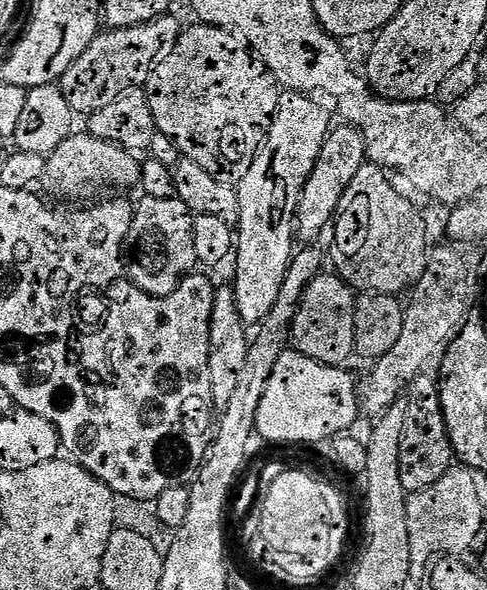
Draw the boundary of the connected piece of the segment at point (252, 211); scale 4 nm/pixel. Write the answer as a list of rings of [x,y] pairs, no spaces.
[[[294,92],[279,95],[279,110],[275,113],[273,124],[267,133],[267,139],[259,147],[249,172],[237,183],[239,192],[239,224],[237,227],[237,245],[233,251],[235,262],[235,282],[233,289],[237,296],[237,308],[243,321],[259,324],[277,302],[282,281],[291,264],[293,251],[297,246],[297,223],[295,213],[299,211],[299,197],[307,183],[307,177],[317,164],[317,156],[325,144],[333,122],[327,119],[327,110],[318,106],[314,97]]]

